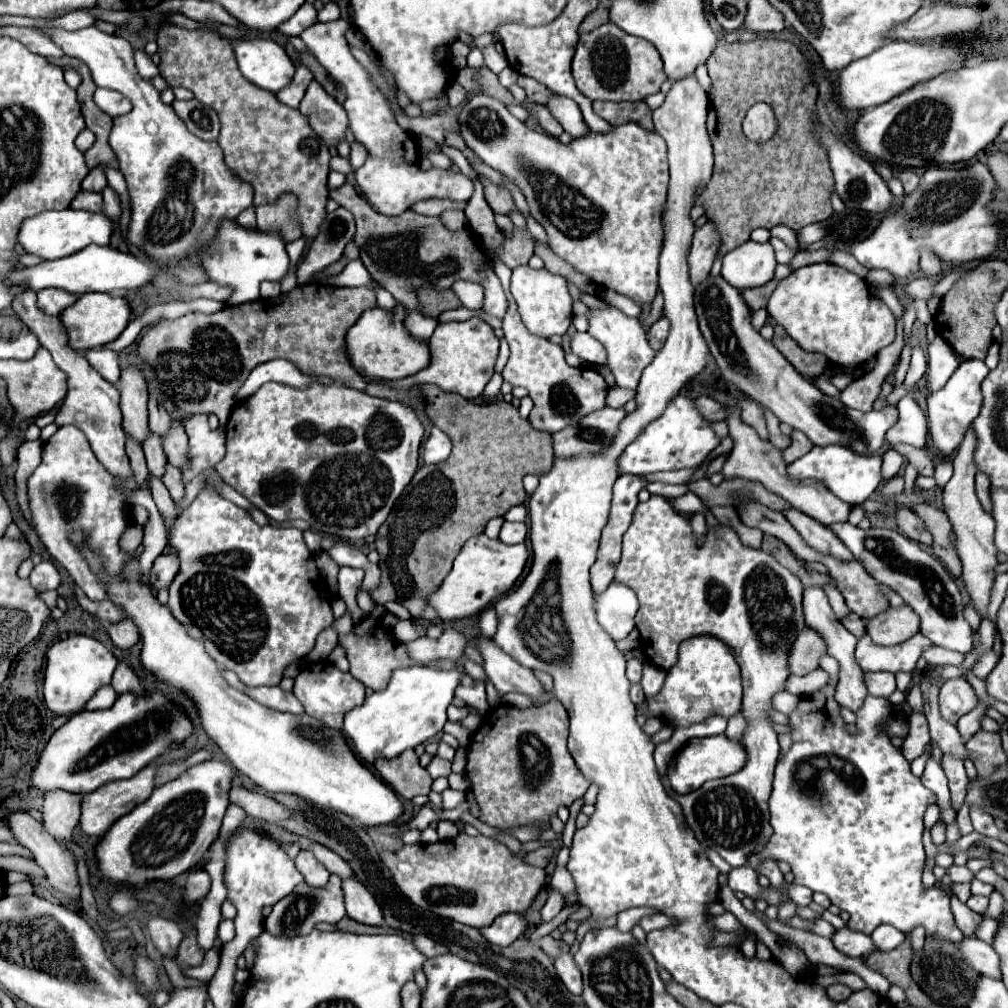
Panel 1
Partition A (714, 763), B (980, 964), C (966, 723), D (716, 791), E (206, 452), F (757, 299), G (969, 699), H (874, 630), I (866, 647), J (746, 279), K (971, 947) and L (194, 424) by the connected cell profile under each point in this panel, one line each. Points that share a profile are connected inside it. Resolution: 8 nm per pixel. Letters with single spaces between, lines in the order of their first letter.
A
B K
C
D
E L
F
G
H
I
J

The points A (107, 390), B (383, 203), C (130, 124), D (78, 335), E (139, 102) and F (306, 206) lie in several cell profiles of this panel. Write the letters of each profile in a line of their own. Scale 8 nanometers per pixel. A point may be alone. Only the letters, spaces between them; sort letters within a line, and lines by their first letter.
A
B
C E
D
F

